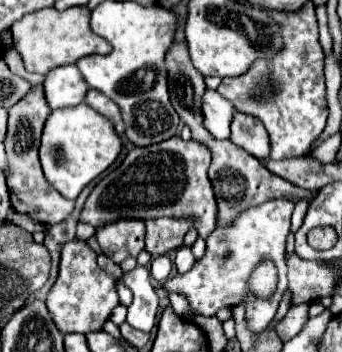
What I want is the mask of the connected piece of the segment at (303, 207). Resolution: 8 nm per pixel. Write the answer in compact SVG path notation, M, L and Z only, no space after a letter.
M301 200L301 202L295 204L295 210L293 210L293 224L291 224L291 232L293 232L293 234L301 228L303 218L305 218L305 212L307 212L307 206L309 206L307 200Z

